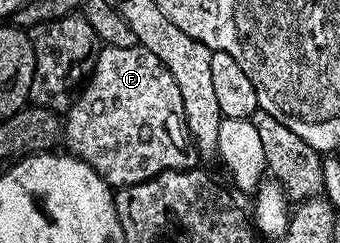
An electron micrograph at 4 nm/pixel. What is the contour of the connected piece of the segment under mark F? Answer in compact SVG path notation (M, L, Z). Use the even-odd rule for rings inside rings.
M105 46L98 51L93 72L76 93L68 112L64 113L63 140L66 145L69 143L68 151L72 155L87 162L87 166L95 169L114 189L124 188L126 184L138 184L161 172L183 172L199 164L199 153L193 147L189 128L185 125L183 94L179 94L179 86L175 86L175 78L171 78L167 66L163 66L155 54L140 46Z

